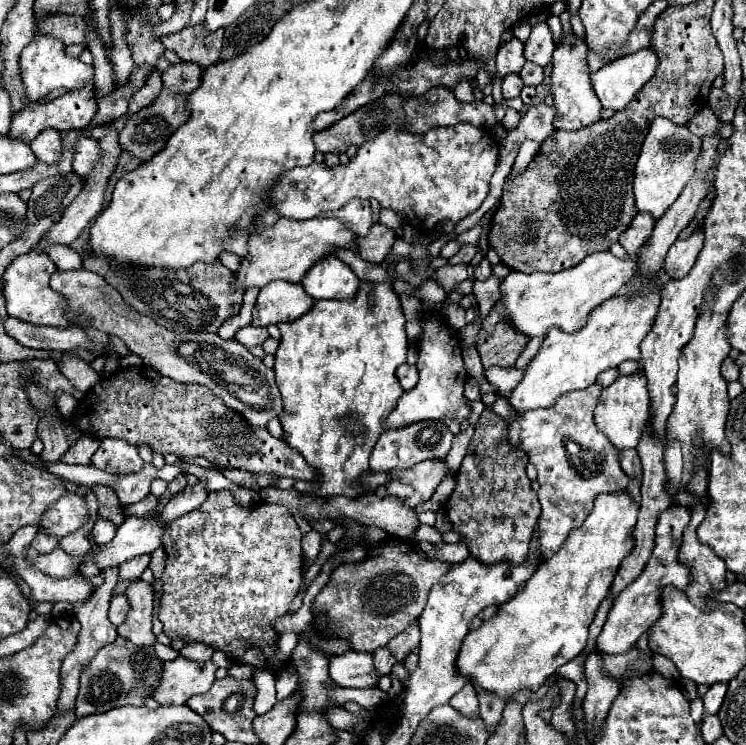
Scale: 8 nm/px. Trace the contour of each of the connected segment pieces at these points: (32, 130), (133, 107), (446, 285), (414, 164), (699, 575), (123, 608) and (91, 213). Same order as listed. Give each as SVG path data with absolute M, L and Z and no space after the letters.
M87 84L87 88L83 90L71 90L67 94L63 94L61 98L53 100L53 102L39 102L39 104L27 104L23 110L15 112L13 114L13 120L11 120L11 130L9 130L9 136L13 140L23 140L25 144L31 144L31 140L41 134L43 130L47 128L53 128L57 132L63 132L63 130L81 130L81 128L87 128L91 118L95 116L97 112L97 102L93 98L93 84Z
M155 68L155 70L147 76L145 86L131 96L131 100L129 100L129 112L139 112L141 108L149 106L149 104L159 96L161 86L163 86L163 82L161 82L161 72Z
M447 264L447 266L443 266L443 268L439 268L439 270L435 272L435 282L437 282L447 294L451 294L453 286L457 286L457 284L463 282L463 280L467 280L467 264L457 264L457 266Z
M391 124L385 130L381 130L373 140L367 140L359 146L357 154L343 166L335 164L329 168L325 162L317 164L313 162L307 168L293 168L285 172L277 184L273 186L271 200L279 216L293 218L293 220L309 220L317 218L321 212L339 210L353 198L377 198L383 208L391 208L399 214L403 214L408 223L416 228L435 228L443 220L459 222L471 212L475 212L487 192L489 192L489 180L495 172L499 148L497 140L489 130L475 128L471 124L457 124L449 128L433 128L425 134L411 134L399 124Z
M697 502L691 506L691 522L687 524L683 532L683 544L679 548L679 564L687 564L691 572L691 582L685 590L689 600L693 604L703 606L707 600L711 600L713 590L721 590L725 586L725 564L723 560L705 544L697 540L697 526L705 518L707 504Z
M115 594L111 598L111 608L109 608L109 620L119 626L127 618L127 598L123 594Z
M109 130L101 140L99 140L99 144L101 144L101 148L103 148L103 158L95 164L95 168L89 172L89 176L87 176L87 184L85 184L85 188L81 190L81 194L73 200L73 204L71 206L67 206L67 210L63 212L63 216L59 218L59 222L53 226L53 228L49 228L49 232L35 244L35 250L41 250L41 252L47 252L47 248L49 246L53 246L53 244L61 244L61 246L69 246L79 234L81 234L81 230L101 212L101 206L103 206L103 194L105 194L105 186L107 186L107 180L109 180L109 176L113 174L113 170L115 170L115 166L117 166L117 160L119 160L119 152L121 152L121 148L119 148L119 132L117 130Z

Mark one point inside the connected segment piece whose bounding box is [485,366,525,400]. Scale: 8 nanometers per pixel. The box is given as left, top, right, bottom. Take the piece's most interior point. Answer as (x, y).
(505, 380)

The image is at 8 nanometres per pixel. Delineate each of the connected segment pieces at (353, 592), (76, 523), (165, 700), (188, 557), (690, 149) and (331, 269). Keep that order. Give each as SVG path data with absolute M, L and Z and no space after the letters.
M389 540L381 556L365 558L363 562L347 562L333 570L329 584L313 600L315 616L325 614L331 630L353 644L355 650L375 652L395 638L403 628L409 628L421 616L427 594L439 576L447 574L451 564L441 560L421 558L411 542Z
M67 492L61 500L57 500L41 518L39 532L51 534L55 538L63 538L71 532L77 532L89 520L89 510L85 496Z
M175 658L173 662L163 662L161 686L155 690L153 698L161 706L185 704L195 694L205 694L215 682L217 666L209 662L191 662L187 658Z
M219 490L219 492L209 492L207 500L203 502L203 506L199 510L193 510L189 514L183 514L179 516L177 520L173 520L169 524L169 530L167 530L167 536L165 536L165 542L163 542L163 550L167 554L167 566L165 566L165 572L163 572L163 606L161 606L161 612L159 612L159 620L163 622L163 632L175 640L175 638L181 638L185 644L191 644L191 642L205 642L207 646L211 646L213 650L221 650L225 652L233 662L237 664L247 664L253 668L253 674L255 672L271 672L271 674L277 674L285 662L281 660L281 652L279 652L279 632L275 628L275 620L279 616L285 616L291 608L291 602L293 598L297 596L299 588L301 588L301 580L303 580L303 556L301 556L301 530L297 526L297 522L293 520L293 516L289 514L287 508L283 506L273 506L273 504L267 504L267 502L261 502L261 506L255 506L253 510L241 510L237 506L237 502L233 500L233 494L229 490Z
M655 118L649 126L649 134L643 142L635 178L633 178L633 194L635 194L635 208L637 212L649 212L655 220L669 208L685 184L695 174L695 160L701 152L701 138L687 132L687 126L675 126L667 118Z
M325 256L305 274L301 284L315 300L353 300L361 282L345 262Z

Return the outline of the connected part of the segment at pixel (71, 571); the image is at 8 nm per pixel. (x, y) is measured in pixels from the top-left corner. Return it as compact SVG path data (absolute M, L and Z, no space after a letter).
M55 548L53 552L49 554L43 554L43 556L37 556L37 560L31 560L31 564L53 576L53 578L73 578L73 576L81 576L79 568L75 568L75 562L71 560L71 556L67 552L63 552L61 548Z

